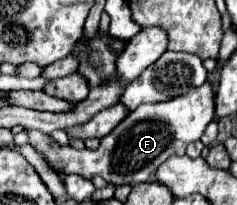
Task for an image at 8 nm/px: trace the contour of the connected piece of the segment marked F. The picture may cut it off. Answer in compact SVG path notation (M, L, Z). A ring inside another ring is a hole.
M206 81L202 87L194 87L188 93L168 99L166 103L142 105L130 111L124 121L120 121L106 137L100 139L100 147L96 151L84 149L76 151L70 145L60 145L52 135L44 135L38 129L24 127L22 131L28 135L28 143L46 159L46 163L60 175L82 175L92 179L94 175L104 177L112 185L136 185L150 181L150 175L170 157L184 155L186 145L198 141L214 119L214 91L212 83ZM130 157L130 161L128 161Z

